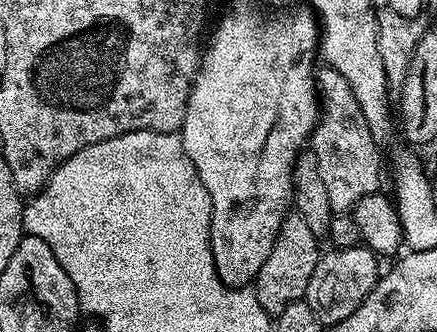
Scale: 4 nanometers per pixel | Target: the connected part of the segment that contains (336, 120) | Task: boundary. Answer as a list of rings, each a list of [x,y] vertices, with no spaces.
[[[328,66],[318,67],[315,75],[319,85],[319,123],[311,137],[311,150],[317,155],[319,178],[323,178],[331,210],[335,214],[349,214],[359,198],[382,187],[379,140],[371,134],[367,118],[363,118],[351,86],[347,86],[347,78]]]

